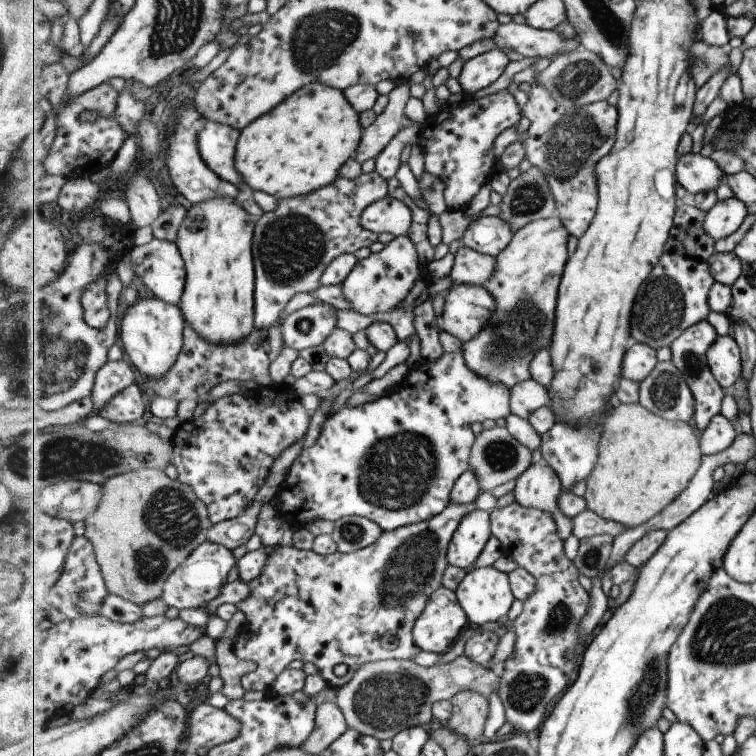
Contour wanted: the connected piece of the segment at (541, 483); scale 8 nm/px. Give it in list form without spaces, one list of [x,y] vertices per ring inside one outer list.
[[[543,461],[533,463],[518,478],[513,493],[523,506],[551,513],[558,524],[558,533],[565,540],[574,533],[574,522],[561,510],[560,498],[563,491],[560,476]]]

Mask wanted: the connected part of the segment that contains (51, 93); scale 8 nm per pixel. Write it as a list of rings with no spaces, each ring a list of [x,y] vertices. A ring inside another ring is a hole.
[[[59,74],[51,75],[45,82],[44,90],[37,94],[43,97],[46,106],[56,113],[58,133],[49,156],[43,166],[49,175],[61,175],[67,180],[73,177],[91,177],[96,173],[105,173],[128,138],[122,126],[113,118],[119,93],[109,82],[99,84],[94,89],[76,97],[68,97],[68,78]],[[83,110],[94,110],[100,118],[94,122],[81,122]]]

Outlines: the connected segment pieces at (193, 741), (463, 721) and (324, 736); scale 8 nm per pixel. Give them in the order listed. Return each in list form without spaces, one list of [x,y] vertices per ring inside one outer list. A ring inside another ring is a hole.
[[[205,702],[193,707],[190,711],[190,724],[188,725],[187,736],[180,750],[183,753],[195,753],[199,748],[203,748],[203,746],[207,746],[209,749],[218,747],[239,738],[242,735],[242,728],[243,723],[236,716],[233,716],[225,709],[214,707],[211,704],[207,705]]]
[[[463,691],[452,698],[453,716],[448,724],[459,736],[471,742],[483,738],[490,718],[490,700],[475,691]]]
[[[335,702],[320,704],[315,730],[301,749],[310,755],[322,755],[347,729],[347,720],[340,706]]]

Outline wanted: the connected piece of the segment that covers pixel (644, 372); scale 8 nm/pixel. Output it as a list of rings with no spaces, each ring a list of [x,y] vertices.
[[[637,341],[627,351],[623,363],[623,377],[640,383],[653,372],[657,364],[657,350],[650,344]]]

